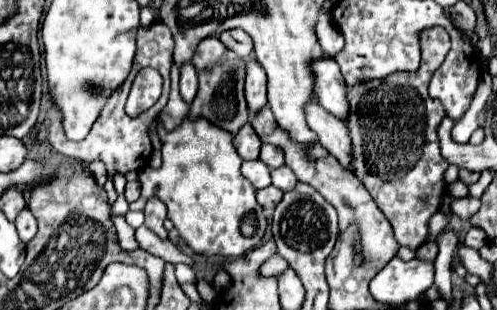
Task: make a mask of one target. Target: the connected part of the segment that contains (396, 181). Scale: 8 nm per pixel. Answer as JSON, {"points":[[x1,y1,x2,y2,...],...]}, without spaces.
{"points":[[427,28,421,32,421,66,417,72,397,72,391,76,385,76,381,80,369,80,355,84,349,92,349,120,347,128,353,138,353,174,363,182,363,186,369,190,373,200,377,202,379,210,387,216,387,220,393,226,393,236,399,246,407,246,411,250,417,250,421,244,425,244,429,236,429,220,435,212,439,212,443,204,443,194,447,194,445,184,445,170,449,162,441,156,439,148,439,136,437,128,443,120,443,104,437,98,431,98,427,94,429,80,433,72,443,64,447,52,449,52,449,34,445,28]]}

